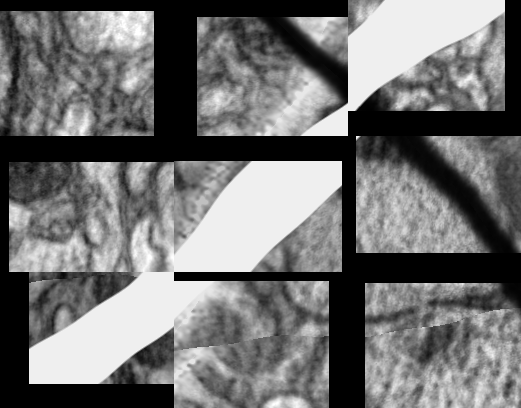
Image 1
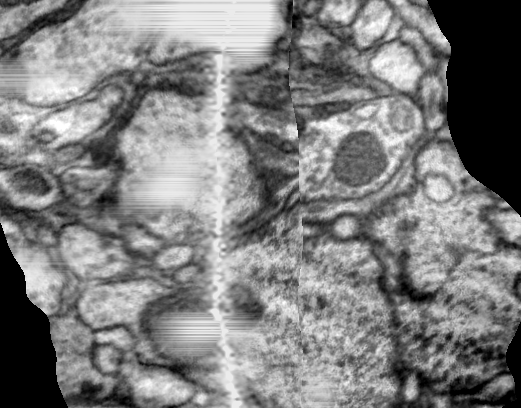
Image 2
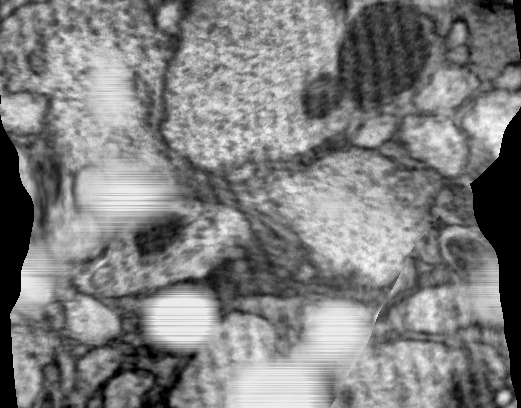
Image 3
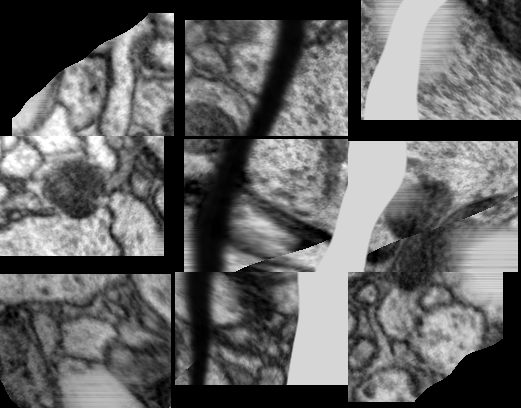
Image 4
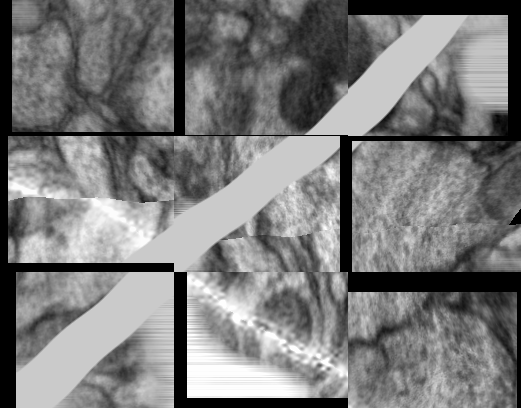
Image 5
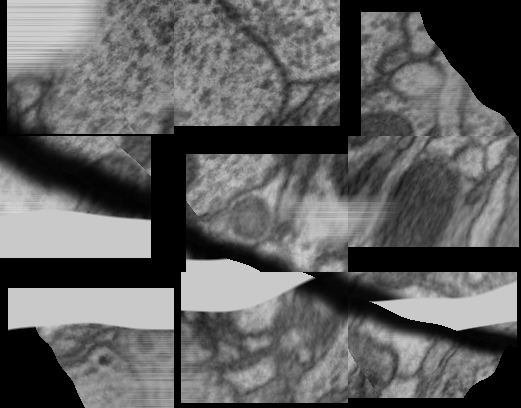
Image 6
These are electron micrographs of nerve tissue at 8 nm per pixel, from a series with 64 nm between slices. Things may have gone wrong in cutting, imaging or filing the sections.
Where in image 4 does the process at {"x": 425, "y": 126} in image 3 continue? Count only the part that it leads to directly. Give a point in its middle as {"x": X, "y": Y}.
{"x": 364, "y": 350}

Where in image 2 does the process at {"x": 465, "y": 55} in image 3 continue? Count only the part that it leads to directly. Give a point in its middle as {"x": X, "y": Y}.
{"x": 120, "y": 337}

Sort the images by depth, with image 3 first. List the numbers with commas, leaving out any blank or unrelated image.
3, 2, 5, 4, 6, 1

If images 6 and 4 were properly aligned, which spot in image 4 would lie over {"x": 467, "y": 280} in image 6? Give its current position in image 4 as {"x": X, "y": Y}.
{"x": 4, "y": 205}

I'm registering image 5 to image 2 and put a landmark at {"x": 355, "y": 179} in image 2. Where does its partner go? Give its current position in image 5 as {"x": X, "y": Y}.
{"x": 302, "y": 320}

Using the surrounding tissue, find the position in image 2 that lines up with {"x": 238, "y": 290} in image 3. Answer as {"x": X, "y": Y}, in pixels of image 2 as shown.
{"x": 275, "y": 70}

